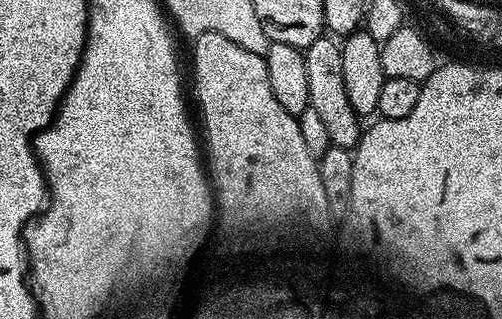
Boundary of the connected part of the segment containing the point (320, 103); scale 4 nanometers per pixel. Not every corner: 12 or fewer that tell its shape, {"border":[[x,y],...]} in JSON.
{"border":[[342,44],[303,49],[311,100],[326,140],[354,150],[361,118],[345,92]]}

